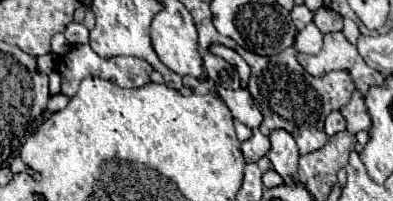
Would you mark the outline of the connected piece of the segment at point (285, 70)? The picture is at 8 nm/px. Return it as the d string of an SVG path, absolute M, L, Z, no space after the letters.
M234 47L250 65L250 81L248 81L248 93L258 103L264 121L260 125L260 131L264 135L270 135L276 129L288 131L300 149L300 155L312 153L326 145L328 135L324 133L324 119L330 115L332 109L342 109L352 93L354 83L346 71L330 71L322 77L312 77L298 61L296 61L296 49L288 47L280 55L274 57L262 57L256 53L250 53L242 47Z

